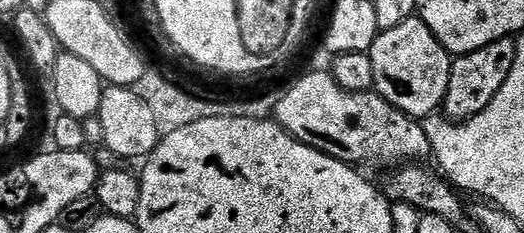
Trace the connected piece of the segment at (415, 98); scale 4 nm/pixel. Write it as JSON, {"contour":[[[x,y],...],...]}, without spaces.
{"contour":[[[417,17],[396,25],[396,29],[379,31],[368,52],[374,74],[374,91],[396,109],[419,121],[435,114],[445,104],[452,56]]]}

